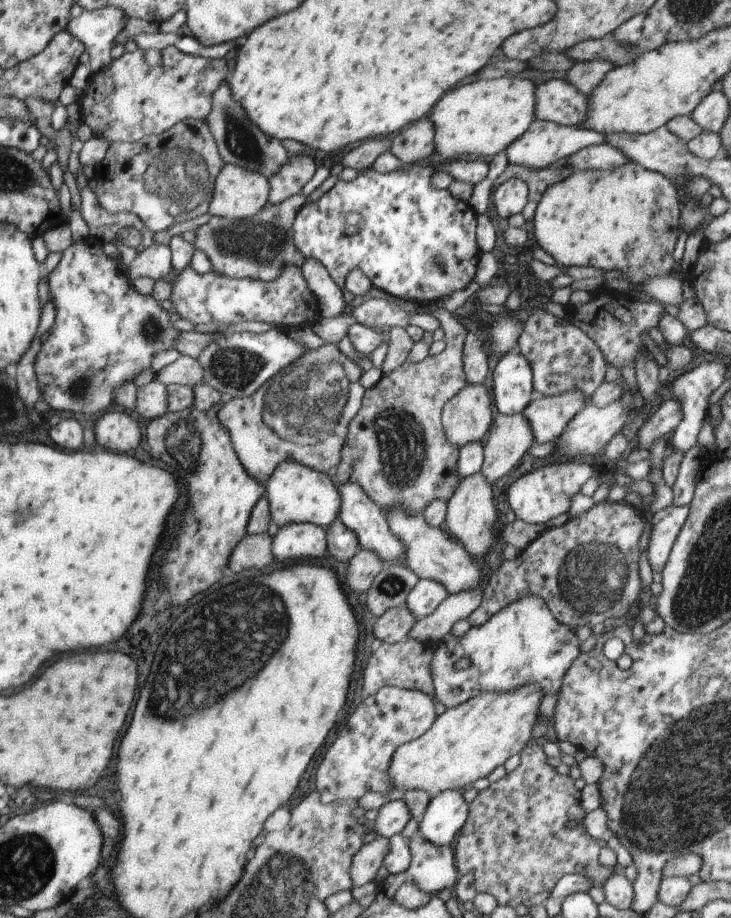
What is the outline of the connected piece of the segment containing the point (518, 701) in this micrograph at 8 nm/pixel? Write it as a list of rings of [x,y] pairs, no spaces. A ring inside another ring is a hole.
[[[527,685],[520,686],[515,691],[480,693],[454,708],[446,709],[420,738],[400,745],[394,752],[388,768],[392,786],[400,792],[424,790],[431,797],[446,790],[464,791],[470,788],[476,780],[487,777],[494,768],[504,766],[510,756],[521,752],[532,741],[532,726],[538,718],[543,696],[539,685]]]

